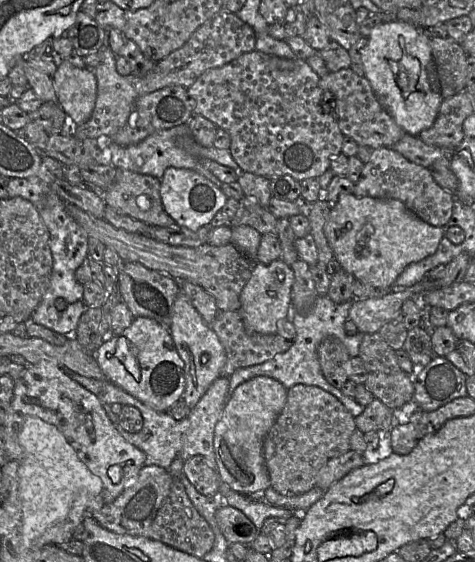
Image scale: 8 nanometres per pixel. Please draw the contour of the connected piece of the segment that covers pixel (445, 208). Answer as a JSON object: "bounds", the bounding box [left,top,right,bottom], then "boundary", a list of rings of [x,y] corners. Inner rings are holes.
{"bounds":[352,148,456,227],"boundary":[[[393,148],[373,150],[370,159],[364,163],[352,195],[398,200],[418,218],[434,227],[444,227],[448,224],[456,199],[454,194],[443,190],[434,181],[428,168],[410,162]]]}

